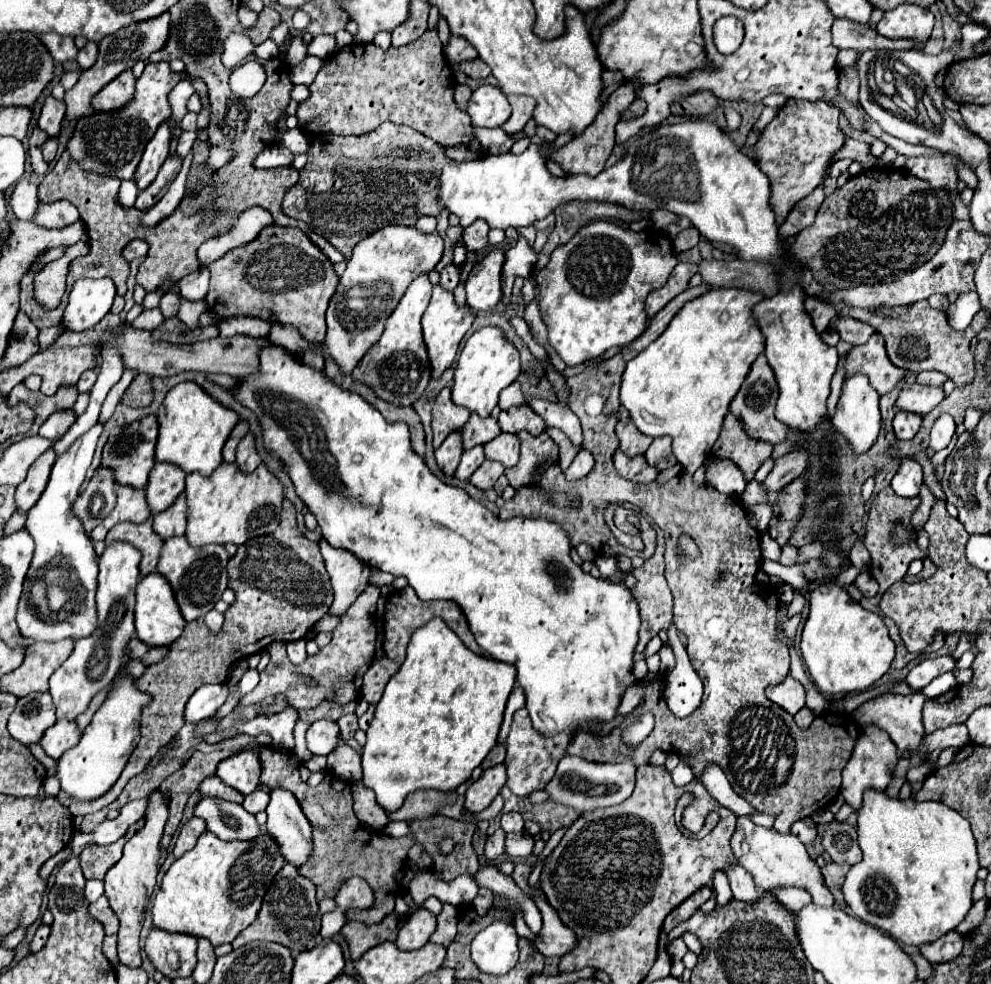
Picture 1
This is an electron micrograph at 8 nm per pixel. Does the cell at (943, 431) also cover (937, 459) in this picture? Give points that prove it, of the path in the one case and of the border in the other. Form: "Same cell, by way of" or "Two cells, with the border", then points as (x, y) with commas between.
Two cells, with the border (933, 453), (945, 449), (951, 443), (951, 440), (953, 439), (953, 436), (956, 433)

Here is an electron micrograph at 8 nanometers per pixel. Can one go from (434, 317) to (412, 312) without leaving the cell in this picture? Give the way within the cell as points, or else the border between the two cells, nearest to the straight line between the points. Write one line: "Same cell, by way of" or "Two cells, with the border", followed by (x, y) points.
Two cells, with the border (433, 379), (430, 355), (423, 339), (421, 321), (429, 306), (434, 286)

